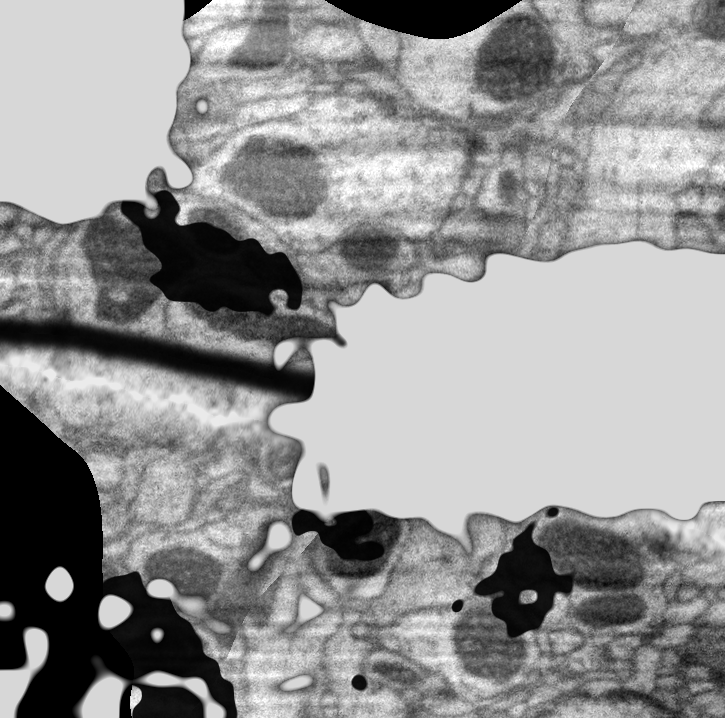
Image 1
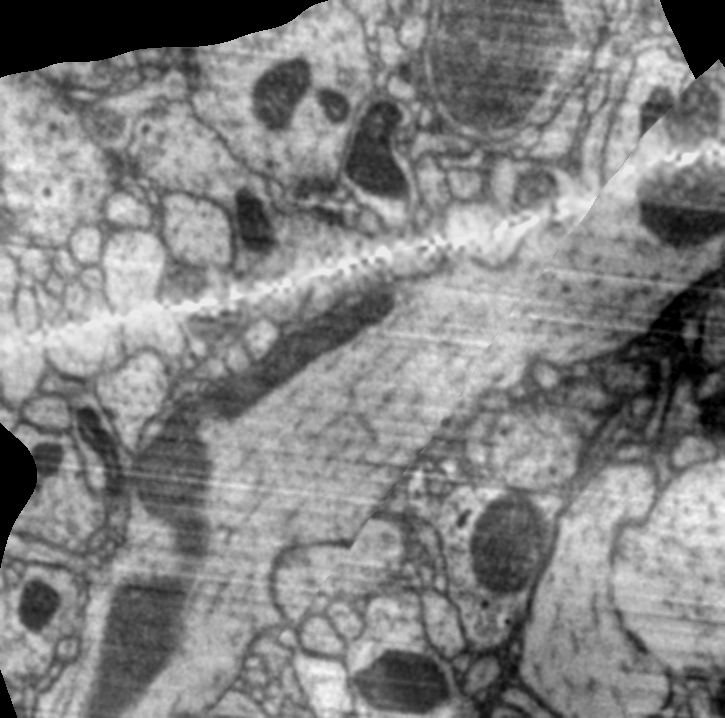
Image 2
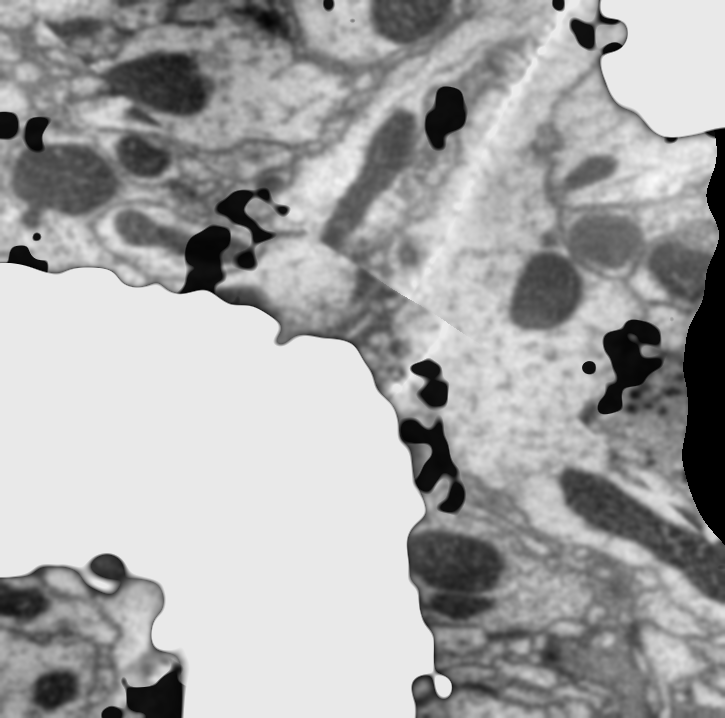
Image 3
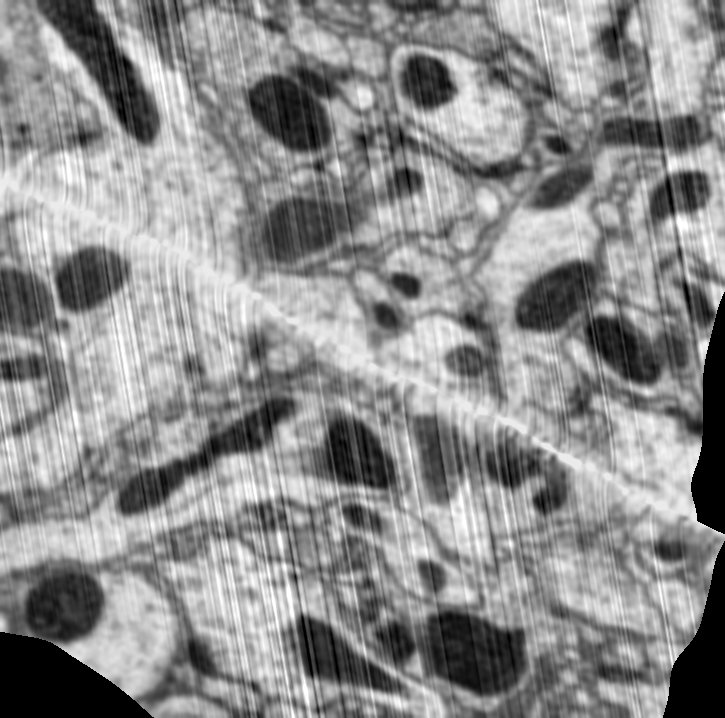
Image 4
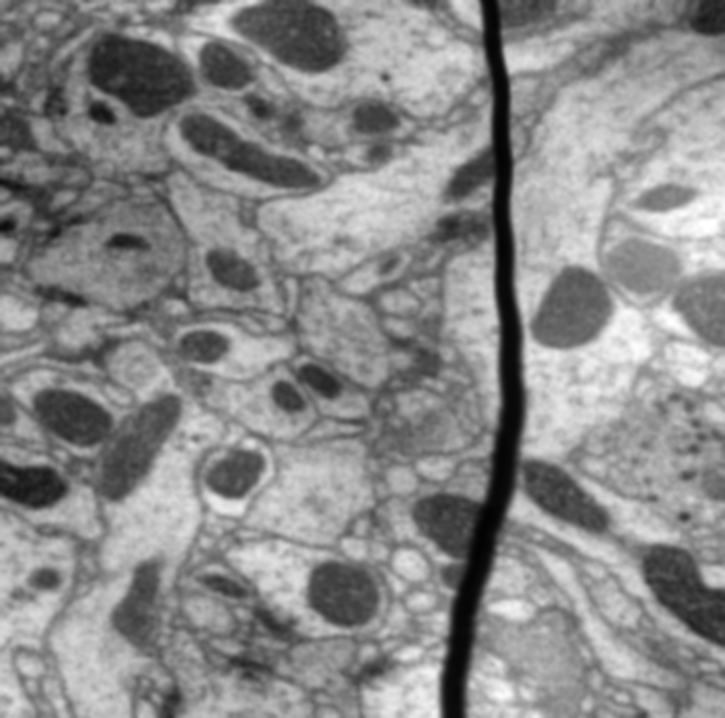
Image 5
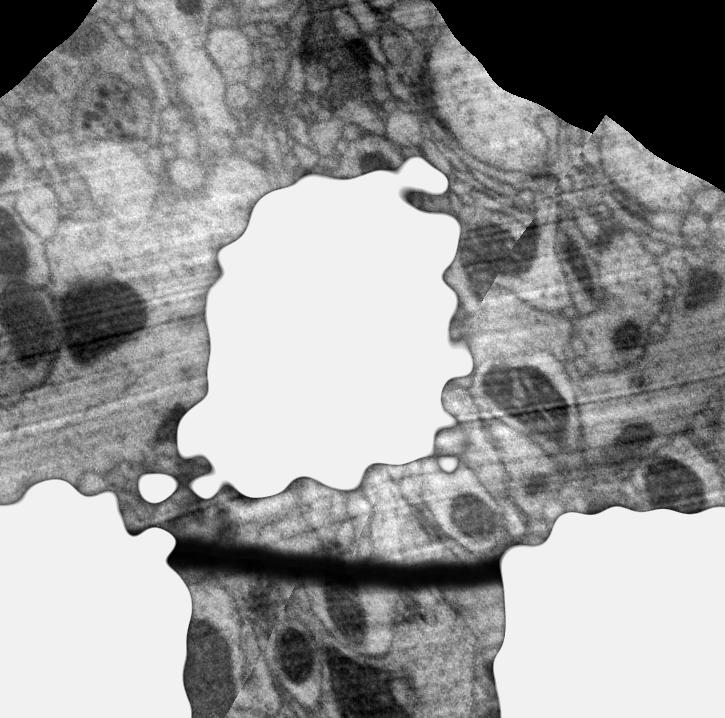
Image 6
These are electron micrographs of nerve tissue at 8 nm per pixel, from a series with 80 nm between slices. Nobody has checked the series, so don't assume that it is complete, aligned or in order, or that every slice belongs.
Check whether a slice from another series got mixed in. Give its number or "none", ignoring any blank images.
2

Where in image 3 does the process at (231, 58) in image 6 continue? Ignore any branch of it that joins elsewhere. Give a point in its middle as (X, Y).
(657, 604)

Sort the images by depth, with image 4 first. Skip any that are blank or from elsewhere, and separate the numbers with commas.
4, 3, 5, 1, 6

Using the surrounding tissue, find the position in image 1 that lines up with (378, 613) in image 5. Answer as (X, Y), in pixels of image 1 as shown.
(526, 667)

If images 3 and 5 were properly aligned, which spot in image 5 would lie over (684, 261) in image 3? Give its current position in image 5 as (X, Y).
(721, 307)

